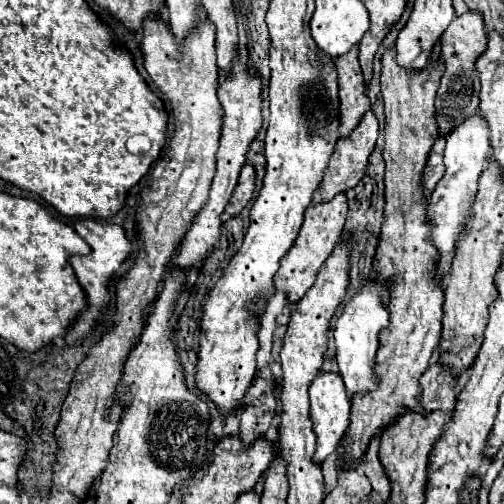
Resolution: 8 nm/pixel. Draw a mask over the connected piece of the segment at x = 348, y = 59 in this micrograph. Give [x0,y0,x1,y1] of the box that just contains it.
[335,48,371,136]

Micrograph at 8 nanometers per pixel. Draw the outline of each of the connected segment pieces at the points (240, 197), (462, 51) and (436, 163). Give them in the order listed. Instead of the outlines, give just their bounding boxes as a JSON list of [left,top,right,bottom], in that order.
[[225,164,257,214],[437,12,487,134],[423,154,445,190]]

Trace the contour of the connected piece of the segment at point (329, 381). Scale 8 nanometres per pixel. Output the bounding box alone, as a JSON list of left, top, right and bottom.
[309,372,351,462]

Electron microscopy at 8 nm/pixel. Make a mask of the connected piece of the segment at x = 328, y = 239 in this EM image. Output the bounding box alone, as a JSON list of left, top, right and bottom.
[275,192,349,302]

